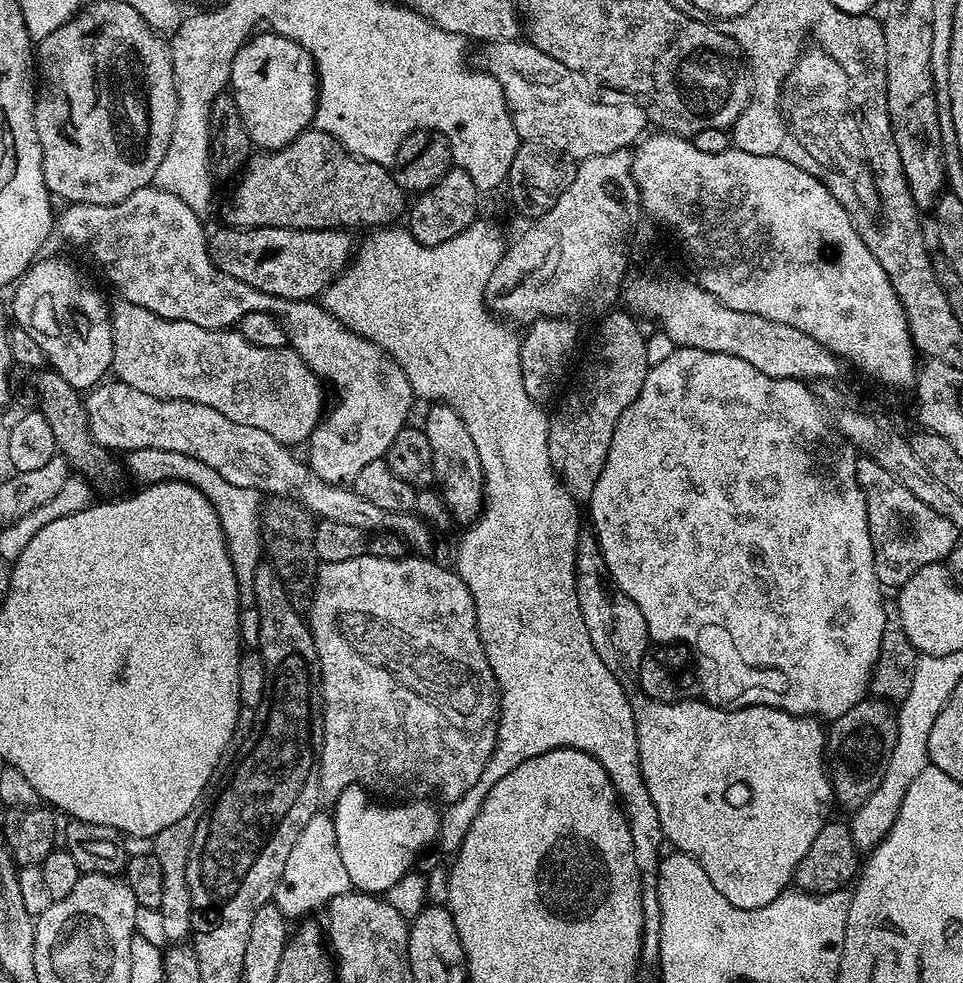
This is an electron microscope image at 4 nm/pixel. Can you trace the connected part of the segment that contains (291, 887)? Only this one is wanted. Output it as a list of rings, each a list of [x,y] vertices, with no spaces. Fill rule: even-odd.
[[[318,812],[298,834],[290,855],[286,858],[285,869],[275,887],[272,902],[286,918],[302,916],[314,906],[326,904],[334,897],[351,891],[349,874],[342,858],[339,857],[337,835],[334,834],[334,824],[331,815]]]

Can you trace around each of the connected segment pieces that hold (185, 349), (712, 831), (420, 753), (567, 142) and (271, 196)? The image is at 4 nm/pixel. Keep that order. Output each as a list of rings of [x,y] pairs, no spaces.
[[[117,299],[115,303],[116,305],[113,303],[110,308],[112,317],[111,371],[114,373],[115,379],[121,380],[126,386],[134,386],[134,390],[142,390],[142,394],[154,394],[154,398],[189,400],[202,406],[208,406],[210,410],[218,410],[218,414],[226,414],[226,418],[230,418],[230,422],[242,422],[242,426],[254,426],[257,430],[266,430],[266,434],[270,434],[270,438],[278,438],[278,442],[289,446],[303,445],[307,441],[308,435],[319,426],[320,417],[326,411],[326,403],[324,404],[325,385],[320,377],[310,370],[308,360],[305,357],[300,357],[296,352],[291,352],[291,347],[263,348],[262,346],[254,346],[250,342],[246,342],[246,338],[242,338],[239,331],[236,330],[203,328],[202,326],[194,326],[194,322],[162,318],[150,310],[145,310],[142,306],[134,306],[134,302],[126,302],[122,299]]]
[[[689,698],[686,700],[673,700],[672,702],[662,702],[661,700],[653,700],[652,708],[636,708],[634,714],[634,726],[638,734],[638,758],[640,759],[640,769],[642,770],[642,778],[646,782],[646,790],[650,794],[650,802],[654,802],[655,809],[658,810],[658,822],[662,822],[662,830],[664,831],[664,839],[671,847],[678,852],[684,852],[690,858],[694,858],[698,862],[698,866],[702,866],[702,870],[706,870],[706,875],[710,877],[710,882],[714,882],[714,890],[718,890],[718,894],[722,894],[722,898],[726,898],[726,902],[730,902],[734,906],[738,906],[742,910],[758,910],[762,906],[766,906],[770,902],[774,902],[774,898],[778,898],[783,892],[789,891],[790,885],[795,881],[796,871],[798,870],[798,862],[802,862],[806,850],[810,850],[810,842],[814,842],[814,837],[818,835],[818,830],[822,830],[824,824],[829,823],[828,816],[834,809],[834,797],[832,795],[832,781],[828,779],[826,771],[826,761],[824,758],[824,741],[826,739],[826,728],[819,719],[810,716],[795,716],[789,712],[783,712],[780,708],[771,708],[770,706],[750,706],[749,708],[715,708],[714,705],[705,702],[700,698]]]
[[[405,554],[398,558],[351,556],[346,562],[330,562],[329,564],[321,563],[319,565],[316,573],[316,585],[312,587],[312,595],[307,601],[307,604],[309,604],[308,612],[306,608],[306,623],[309,630],[312,631],[314,646],[318,650],[318,662],[320,663],[320,698],[324,709],[324,737],[320,743],[320,790],[325,797],[334,798],[338,794],[342,794],[342,790],[346,790],[352,784],[358,784],[365,790],[371,790],[373,793],[375,793],[374,791],[381,792],[384,796],[400,796],[396,798],[435,797],[437,801],[444,800],[443,802],[451,802],[462,798],[462,794],[466,794],[466,790],[470,790],[470,786],[474,786],[474,782],[478,782],[478,777],[482,774],[482,770],[486,770],[486,762],[490,762],[492,751],[496,745],[498,726],[500,725],[500,688],[496,685],[494,674],[490,670],[490,662],[486,662],[486,650],[482,646],[480,635],[478,634],[474,598],[470,594],[466,582],[462,582],[462,578],[455,570],[451,567],[443,568],[442,565],[435,564],[432,560],[424,559],[428,558],[420,554]]]
[[[523,39],[494,42],[483,45],[479,50],[479,67],[489,72],[498,82],[498,86],[502,86],[502,94],[506,98],[514,122],[514,130],[519,134],[521,141],[541,144],[579,162],[598,154],[610,154],[623,148],[631,149],[649,127],[648,115],[644,113],[642,106],[632,102],[599,104],[598,101],[591,100],[576,85],[577,77],[569,68],[562,66],[562,62],[550,58],[550,54],[535,48],[531,42],[525,42]]]
[[[309,130],[298,134],[294,142],[275,150],[260,150],[249,159],[239,173],[236,185],[224,204],[225,225],[233,228],[297,228],[298,230],[322,230],[342,228],[379,230],[392,226],[405,215],[406,194],[398,186],[396,177],[385,165],[363,161],[352,156],[330,134]]]

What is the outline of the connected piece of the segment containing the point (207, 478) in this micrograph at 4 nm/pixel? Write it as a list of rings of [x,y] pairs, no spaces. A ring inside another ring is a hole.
[[[143,448],[137,452],[127,453],[128,468],[141,481],[141,485],[157,484],[158,482],[166,482],[167,480],[177,480],[178,482],[186,482],[190,486],[194,486],[207,498],[210,506],[214,506],[214,510],[218,514],[218,522],[224,531],[226,538],[226,546],[230,554],[230,562],[234,566],[234,574],[238,582],[238,598],[240,599],[241,609],[248,610],[254,605],[254,574],[258,566],[262,562],[262,541],[260,539],[260,525],[262,523],[262,496],[255,488],[239,488],[230,482],[226,482],[226,478],[222,478],[222,474],[218,474],[218,470],[210,470],[210,466],[206,466],[206,462],[198,462],[198,458],[190,458],[186,454],[174,454],[174,450],[150,450]]]

